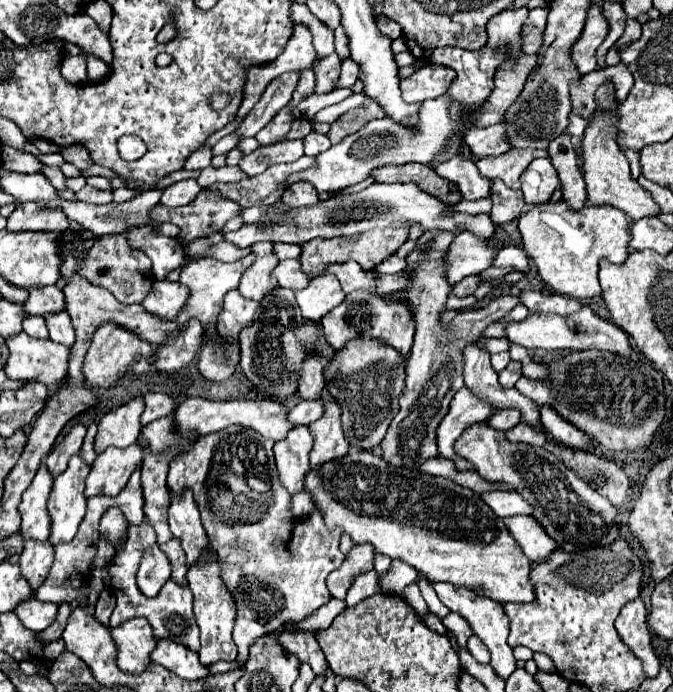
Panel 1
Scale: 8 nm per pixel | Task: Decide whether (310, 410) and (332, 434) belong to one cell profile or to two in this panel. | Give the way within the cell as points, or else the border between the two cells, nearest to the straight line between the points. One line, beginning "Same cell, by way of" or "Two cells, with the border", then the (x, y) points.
Two cells, with the border (308, 426), (310, 425), (310, 423), (317, 421), (325, 413), (324, 402), (321, 400), (321, 398)

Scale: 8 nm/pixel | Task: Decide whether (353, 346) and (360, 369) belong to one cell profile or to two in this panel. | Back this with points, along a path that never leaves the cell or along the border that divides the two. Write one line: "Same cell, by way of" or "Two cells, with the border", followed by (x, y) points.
Same cell, by way of (357, 358)

